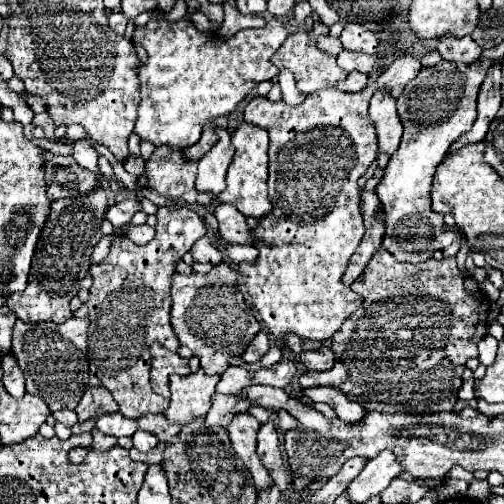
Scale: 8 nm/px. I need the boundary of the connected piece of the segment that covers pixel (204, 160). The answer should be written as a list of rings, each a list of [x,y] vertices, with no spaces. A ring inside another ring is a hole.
[[[220,128],[220,130],[216,130],[216,136],[218,136],[218,142],[198,162],[198,178],[196,178],[196,190],[212,192],[214,196],[218,196],[226,188],[224,176],[226,176],[226,168],[230,166],[232,156],[234,156],[230,132]]]

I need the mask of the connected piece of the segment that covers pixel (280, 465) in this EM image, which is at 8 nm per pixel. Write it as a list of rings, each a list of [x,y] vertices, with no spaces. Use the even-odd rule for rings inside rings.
[[[268,420],[266,424],[262,424],[262,428],[258,430],[258,448],[256,448],[264,468],[268,468],[274,484],[286,492],[290,488],[290,476],[284,470],[284,460],[282,460],[282,452],[280,452],[280,440],[278,440],[278,432],[272,420]]]

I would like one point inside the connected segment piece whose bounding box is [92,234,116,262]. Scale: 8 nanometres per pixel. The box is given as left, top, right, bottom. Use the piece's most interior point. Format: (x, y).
(102, 248)

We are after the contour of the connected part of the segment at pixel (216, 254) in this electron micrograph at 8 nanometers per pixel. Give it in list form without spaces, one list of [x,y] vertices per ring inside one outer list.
[[[202,236],[200,240],[196,240],[196,244],[190,248],[190,254],[192,254],[192,258],[196,262],[208,262],[208,264],[220,264],[222,262],[220,250],[206,236]]]

